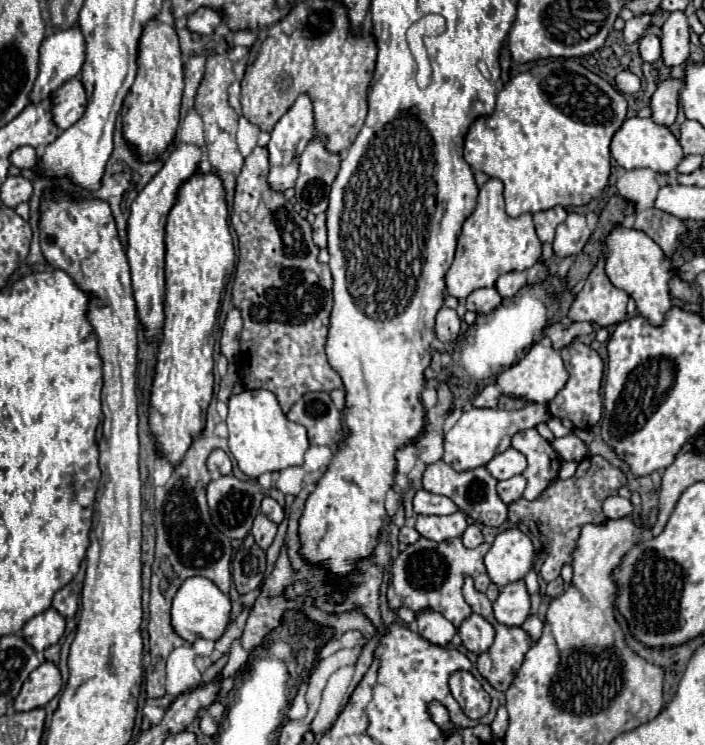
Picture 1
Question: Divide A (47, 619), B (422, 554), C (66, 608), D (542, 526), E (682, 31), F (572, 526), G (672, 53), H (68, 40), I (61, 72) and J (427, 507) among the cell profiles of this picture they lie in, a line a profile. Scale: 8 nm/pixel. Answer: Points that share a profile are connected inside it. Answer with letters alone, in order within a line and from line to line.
A
B
C
D F
E G
H I
J

